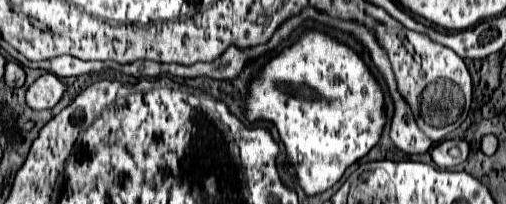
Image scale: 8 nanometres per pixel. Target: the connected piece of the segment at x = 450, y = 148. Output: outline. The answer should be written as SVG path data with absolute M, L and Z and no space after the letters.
M445 139L433 147L433 163L441 169L451 169L461 165L469 155L469 143L465 139Z

